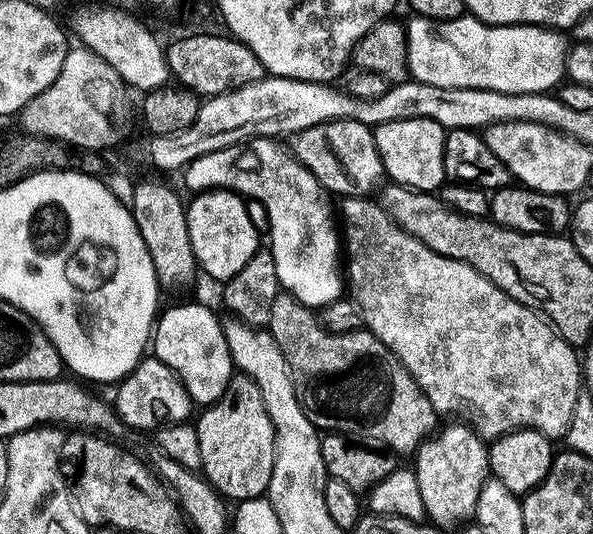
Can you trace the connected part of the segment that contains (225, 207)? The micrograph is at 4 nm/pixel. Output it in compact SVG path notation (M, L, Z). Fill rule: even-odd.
M201 192L195 197L193 204L187 205L188 225L190 226L190 242L194 242L194 254L199 271L204 272L212 280L227 282L233 280L238 274L242 274L244 267L254 258L254 254L261 251L262 234L250 222L250 210L248 200L241 196L239 192Z

